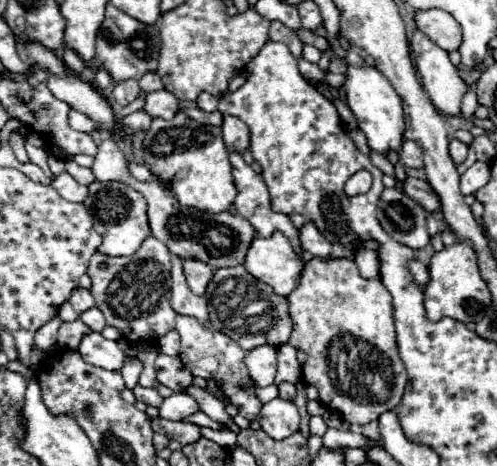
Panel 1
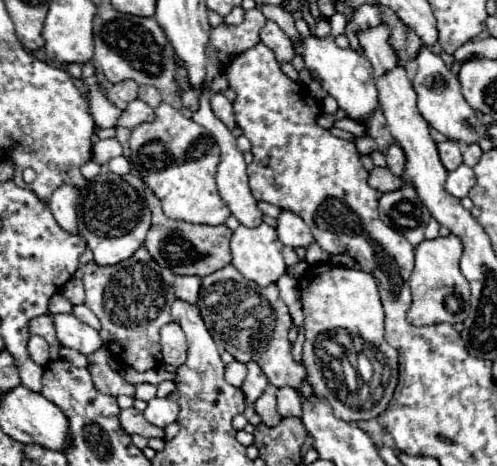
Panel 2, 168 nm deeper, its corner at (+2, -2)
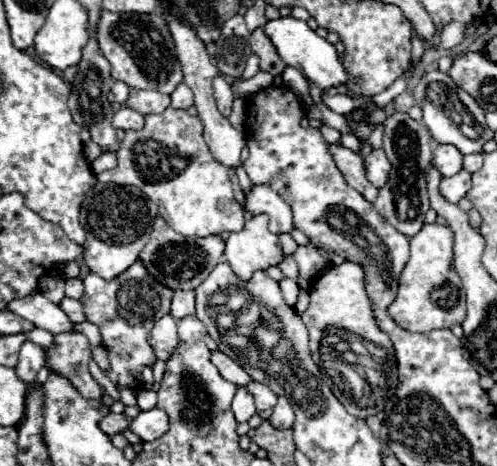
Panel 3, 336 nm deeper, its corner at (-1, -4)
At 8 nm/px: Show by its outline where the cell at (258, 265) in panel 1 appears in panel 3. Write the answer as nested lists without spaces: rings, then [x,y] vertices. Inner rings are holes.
[[[255,214],[245,220],[243,230],[233,232],[225,240],[225,260],[241,280],[257,270],[277,266],[283,258],[277,234],[269,232],[265,214]]]

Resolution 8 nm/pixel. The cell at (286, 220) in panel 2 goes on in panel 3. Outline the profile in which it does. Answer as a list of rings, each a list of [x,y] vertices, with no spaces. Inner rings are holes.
[[[253,184],[249,192],[243,192],[245,200],[243,200],[243,208],[251,214],[267,214],[269,216],[269,230],[275,234],[281,232],[291,232],[293,224],[291,224],[291,208],[289,204],[285,204],[283,198],[279,198],[279,194],[269,188],[267,184]]]

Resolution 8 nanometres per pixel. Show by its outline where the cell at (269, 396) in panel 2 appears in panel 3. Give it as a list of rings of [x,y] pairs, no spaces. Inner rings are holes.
[[[251,380],[247,386],[245,386],[253,398],[255,398],[255,404],[257,404],[257,414],[265,420],[269,418],[269,412],[273,412],[273,404],[277,404],[277,396],[275,392],[267,386],[267,384],[261,384],[261,382],[255,382]]]

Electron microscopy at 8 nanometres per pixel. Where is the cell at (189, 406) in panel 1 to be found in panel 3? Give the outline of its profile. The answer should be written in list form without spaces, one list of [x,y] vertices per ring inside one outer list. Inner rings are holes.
[[[153,408],[149,412],[139,412],[139,416],[135,416],[129,426],[129,430],[133,430],[143,442],[157,440],[167,432],[167,428],[169,428],[167,416],[159,408]]]

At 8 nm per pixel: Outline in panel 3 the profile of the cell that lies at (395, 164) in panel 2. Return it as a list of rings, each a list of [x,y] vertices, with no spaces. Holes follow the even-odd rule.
[[[373,150],[371,154],[363,156],[365,160],[365,170],[367,170],[367,178],[375,188],[383,188],[385,180],[389,176],[389,162],[385,160],[385,152]]]

